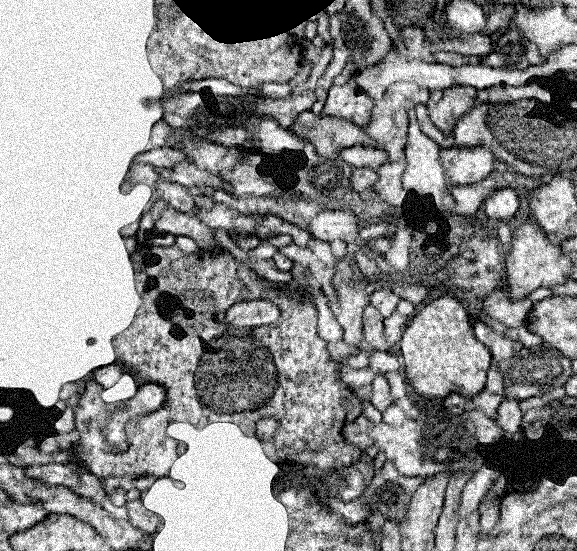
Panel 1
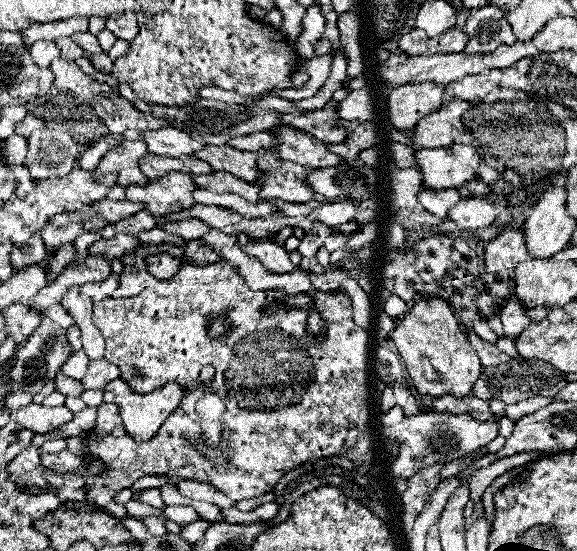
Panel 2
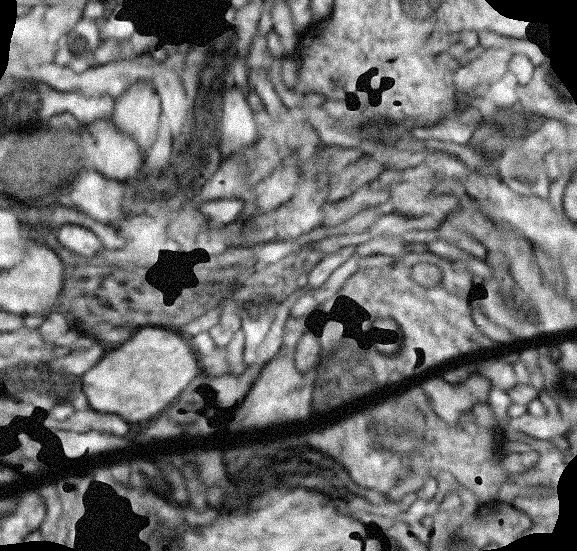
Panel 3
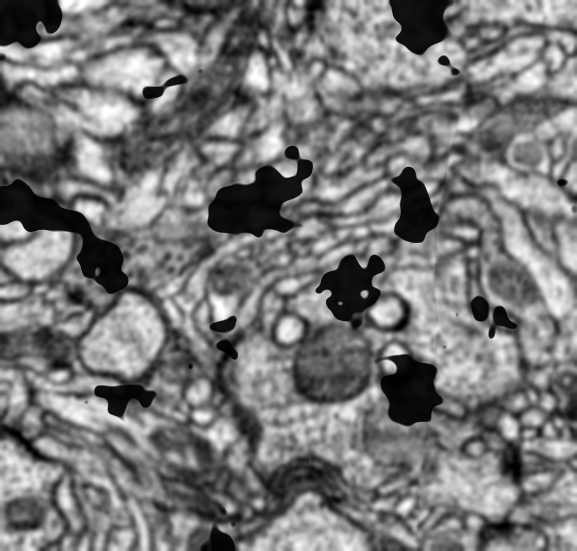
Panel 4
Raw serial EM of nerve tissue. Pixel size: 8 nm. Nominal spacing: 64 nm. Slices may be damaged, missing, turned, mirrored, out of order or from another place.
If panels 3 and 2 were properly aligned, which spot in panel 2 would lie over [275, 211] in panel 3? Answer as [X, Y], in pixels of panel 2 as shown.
[323, 172]

